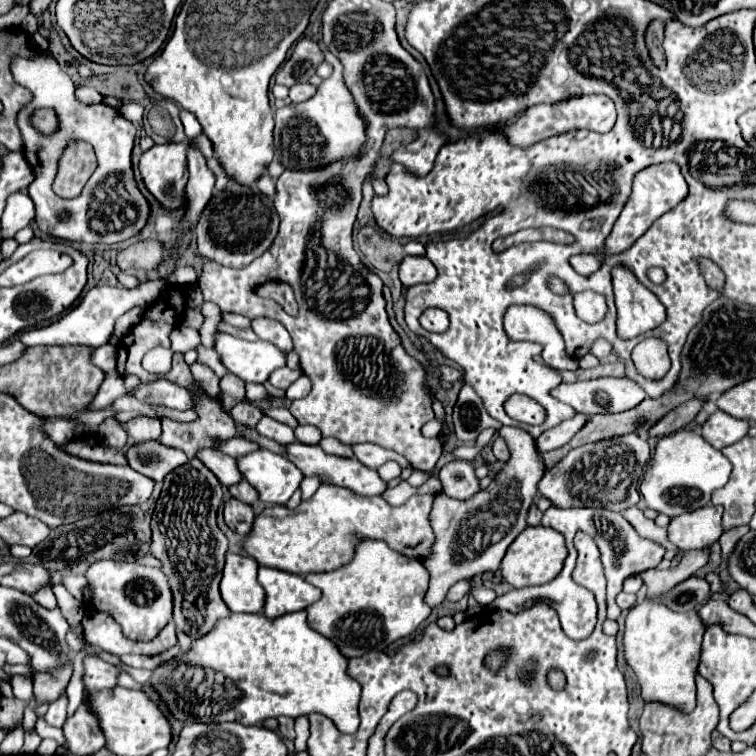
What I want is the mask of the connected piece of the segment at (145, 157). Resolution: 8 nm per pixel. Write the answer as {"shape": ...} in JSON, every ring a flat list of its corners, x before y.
{"shape":[[179,142,179,144,155,144,153,148,149,148,147,152,141,154,139,160,139,170,141,176,145,180,147,190,169,210,177,210,183,206,183,188,185,188,185,180,187,180,187,144]]}

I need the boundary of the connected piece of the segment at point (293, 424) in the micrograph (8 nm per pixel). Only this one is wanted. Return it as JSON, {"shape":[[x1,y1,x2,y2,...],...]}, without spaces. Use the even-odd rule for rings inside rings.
{"shape":[[271,408,268,411,263,410,263,414,281,423,284,423,293,429,295,429,299,425,298,421,294,418,294,416,286,408]]}

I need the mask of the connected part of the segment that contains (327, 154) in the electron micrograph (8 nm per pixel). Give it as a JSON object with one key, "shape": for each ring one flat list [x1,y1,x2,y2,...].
{"shape":[[324,49,323,53,333,66,333,74,323,80,313,98,299,104,289,104,275,112,275,158,287,168,317,168,331,164,343,156,347,156,349,160,357,156,359,146,365,140,363,120,357,112,351,92,343,82,343,66,328,49]]}

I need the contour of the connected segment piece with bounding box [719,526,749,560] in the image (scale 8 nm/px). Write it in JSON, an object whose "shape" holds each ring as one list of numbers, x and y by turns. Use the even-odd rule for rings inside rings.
{"shape":[[735,526,735,528,727,530,727,532,723,532,723,536,719,538,719,544,721,544,721,550,723,550,723,560,727,560,729,552,735,548,737,540,739,540,747,530,749,530,749,526]]}

